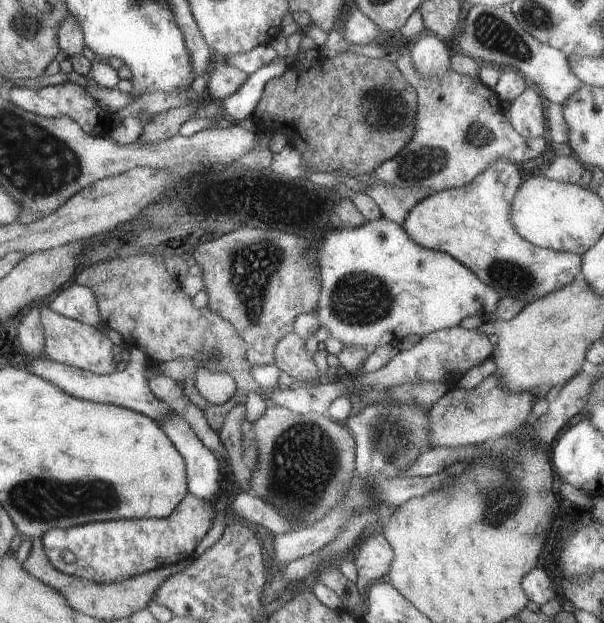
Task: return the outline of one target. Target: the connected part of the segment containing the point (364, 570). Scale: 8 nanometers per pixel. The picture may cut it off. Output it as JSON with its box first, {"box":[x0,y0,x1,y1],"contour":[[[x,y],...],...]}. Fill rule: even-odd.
{"box":[353,533,394,599],"contour":[[[375,533],[365,541],[365,537],[362,538],[360,540],[363,543],[353,549],[353,552],[357,553],[353,561],[358,571],[356,586],[360,595],[365,599],[366,591],[377,580],[387,579],[389,568],[394,561],[394,551],[382,533]]]}

